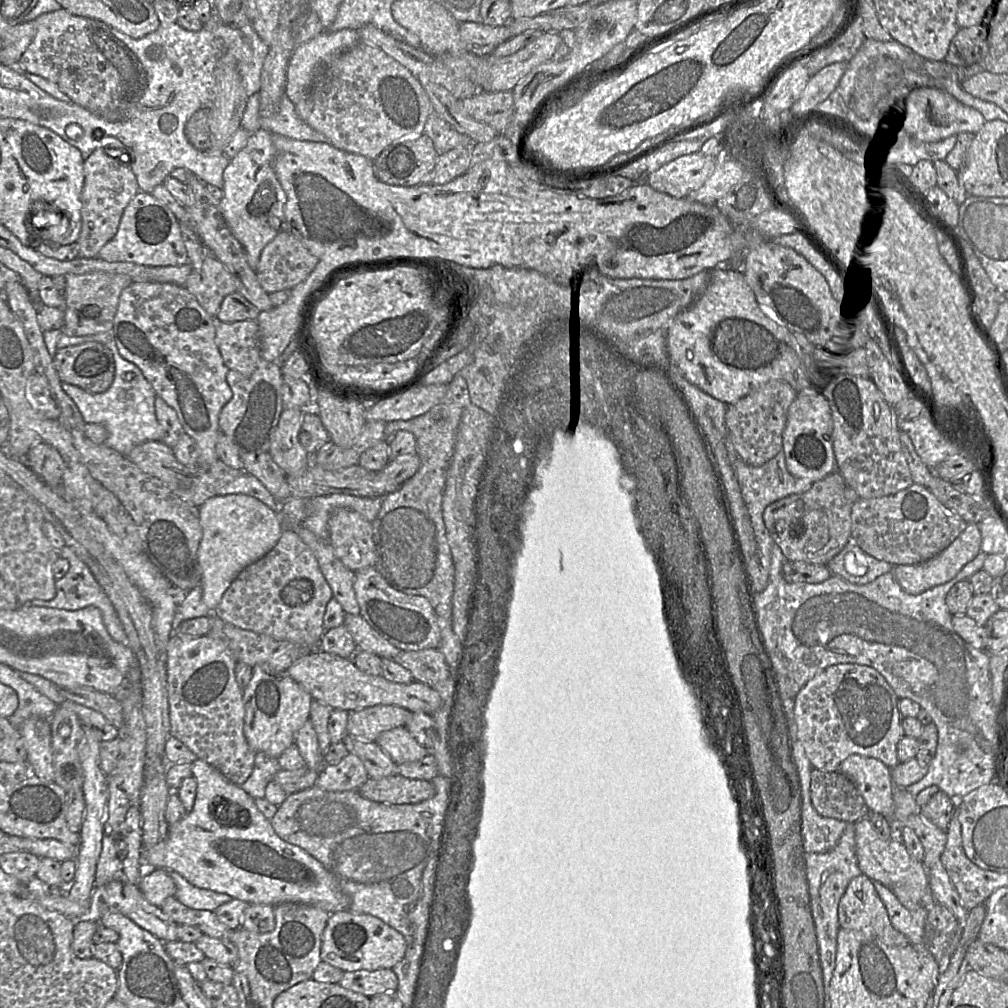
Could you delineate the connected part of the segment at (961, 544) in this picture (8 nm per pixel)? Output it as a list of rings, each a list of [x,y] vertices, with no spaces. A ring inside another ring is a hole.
[[[969,523],[959,536],[933,558],[918,564],[896,565],[894,576],[908,594],[917,595],[953,579],[957,573],[981,552],[981,533],[978,524]]]

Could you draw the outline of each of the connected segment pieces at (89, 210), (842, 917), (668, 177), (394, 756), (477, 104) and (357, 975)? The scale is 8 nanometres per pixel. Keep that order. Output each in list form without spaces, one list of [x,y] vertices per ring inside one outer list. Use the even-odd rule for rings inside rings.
[[[104,148],[95,150],[84,160],[84,186],[81,194],[82,226],[77,240],[79,257],[96,258],[100,250],[116,235],[123,212],[133,197],[140,192],[130,165],[121,165]]]
[[[861,874],[848,884],[838,905],[840,927],[873,930],[887,945],[905,946],[908,939],[891,924],[874,881]]]
[[[700,151],[683,155],[652,172],[646,183],[672,197],[687,197],[713,174],[717,166],[716,158]]]
[[[406,726],[383,732],[376,742],[397,765],[421,760],[429,753],[412,737]]]
[[[512,90],[480,93],[459,100],[470,117],[492,126],[497,133],[503,133],[512,121]]]
[[[392,968],[344,972],[340,985],[368,997],[396,991],[398,978]]]

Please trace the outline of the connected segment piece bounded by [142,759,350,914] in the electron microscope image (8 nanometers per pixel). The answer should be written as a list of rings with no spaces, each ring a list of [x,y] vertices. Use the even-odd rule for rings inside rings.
[[[196,759],[191,764],[191,777],[197,782],[193,808],[180,821],[168,827],[166,836],[160,842],[142,851],[143,869],[148,867],[175,871],[195,887],[224,893],[247,904],[276,906],[283,903],[300,903],[330,914],[349,909],[349,898],[333,874],[305,850],[282,840],[275,832],[271,820],[259,811],[253,797],[207,762]],[[221,799],[236,805],[235,809],[241,811],[244,817],[244,826],[231,821],[225,821],[224,824],[217,820],[215,813],[219,818],[230,820],[219,816],[219,804],[225,806],[220,802]]]

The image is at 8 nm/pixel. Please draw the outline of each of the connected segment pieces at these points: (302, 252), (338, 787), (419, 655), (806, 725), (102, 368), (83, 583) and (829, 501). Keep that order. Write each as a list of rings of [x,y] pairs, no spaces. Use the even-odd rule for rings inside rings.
[[[280,230],[261,251],[255,273],[261,287],[272,293],[305,280],[317,261],[292,231]]]
[[[351,752],[338,764],[325,765],[316,786],[327,791],[359,791],[369,779],[363,762]]]
[[[440,648],[400,651],[394,660],[410,671],[414,680],[432,688],[449,676],[449,669]]]
[[[849,663],[829,666],[812,678],[796,696],[796,740],[801,743],[816,770],[837,771],[840,763],[852,754],[878,759],[893,768],[899,763],[897,744],[904,736],[898,699],[885,678],[872,667]]]
[[[86,342],[59,349],[53,357],[62,383],[78,386],[91,393],[102,393],[112,384],[116,359],[99,342]]]
[[[64,547],[58,552],[60,558],[68,560],[69,570],[63,578],[56,581],[55,597],[51,600],[31,600],[25,603],[21,603],[21,606],[27,605],[62,609],[67,611],[78,611],[86,607],[95,607],[101,612],[103,623],[111,638],[118,643],[126,644],[127,635],[117,615],[117,612],[93,577],[89,567],[69,547]]]
[[[839,472],[814,482],[812,488],[802,494],[794,494],[768,505],[763,513],[765,525],[770,535],[790,561],[802,561],[816,565],[827,565],[846,546],[851,537],[851,509],[859,499]]]

